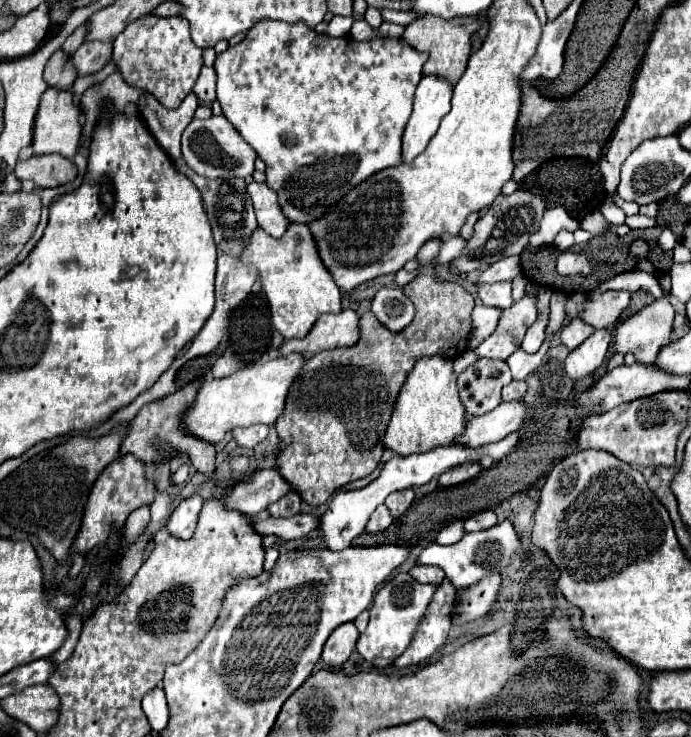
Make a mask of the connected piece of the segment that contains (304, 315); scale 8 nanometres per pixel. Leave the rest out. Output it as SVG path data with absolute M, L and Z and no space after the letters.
M289 224L281 238L269 236L261 226L255 228L239 254L239 262L257 268L269 302L272 327L279 330L283 338L305 338L321 314L341 312L341 292L333 274L321 262L311 230L301 224Z

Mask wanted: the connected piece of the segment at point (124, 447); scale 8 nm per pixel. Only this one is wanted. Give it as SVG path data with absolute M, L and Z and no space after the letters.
M205 376L187 384L185 388L157 400L157 402L149 402L141 408L141 412L135 416L135 420L129 424L129 432L121 444L121 454L135 454L141 462L145 464L157 464L161 462L161 452L155 448L155 442L165 442L165 444L171 444L171 448L177 452L177 454L185 454L189 456L191 464L203 472L203 474L211 474L215 470L215 446L207 440L201 440L189 432L183 430L183 424L181 424L181 418L185 416L185 412L191 408L201 384L203 384Z

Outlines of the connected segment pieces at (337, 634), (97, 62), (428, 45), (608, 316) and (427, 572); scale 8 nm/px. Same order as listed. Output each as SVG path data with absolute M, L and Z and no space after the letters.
M345 622L337 626L323 646L323 654L321 654L323 662L327 666L345 664L357 646L357 640L359 640L359 630L353 622Z
M81 44L79 50L71 56L71 64L79 76L95 74L111 58L111 50L111 44Z
M425 16L425 18L417 18L413 20L405 32L403 32L403 42L407 42L411 48L415 48L417 52L427 52L429 58L423 66L423 76L437 76L443 78L445 82L449 82L451 86L457 84L457 80L463 76L465 66L467 66L467 58L471 54L471 32L475 32L479 28L477 24L477 16L469 16L469 18L435 18L435 16Z
M609 290L597 302L591 302L585 308L581 320L591 324L593 328L609 328L629 306L629 298L631 298L629 290Z
M421 564L413 566L409 570L409 574L413 578L417 578L417 582L423 582L423 584L441 584L441 580L445 578L441 568L437 568L437 566L421 566Z

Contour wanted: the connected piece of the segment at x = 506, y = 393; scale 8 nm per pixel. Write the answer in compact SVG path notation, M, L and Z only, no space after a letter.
M513 380L511 384L507 384L507 386L503 388L503 400L505 400L505 402L521 400L521 398L525 396L525 392L527 392L527 384L525 384L523 380L521 380L521 382Z

